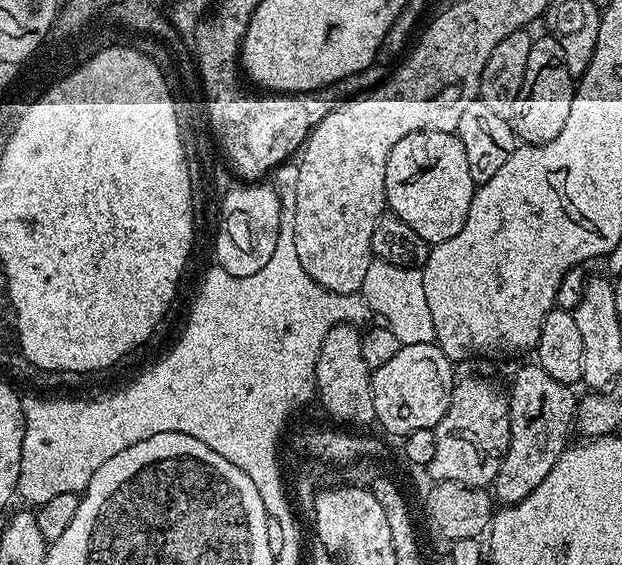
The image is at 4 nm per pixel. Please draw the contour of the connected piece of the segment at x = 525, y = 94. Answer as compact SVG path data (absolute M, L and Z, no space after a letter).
M549 35L535 36L528 51L528 71L524 71L524 83L508 119L515 138L522 145L546 145L556 139L560 131L564 131L564 122L572 112L575 88L575 78L570 76L568 67L564 67L564 51L560 51L560 43Z

